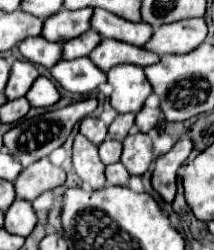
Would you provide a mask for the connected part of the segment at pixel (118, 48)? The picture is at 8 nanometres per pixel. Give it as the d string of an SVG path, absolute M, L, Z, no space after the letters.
M103 39L95 51L91 51L89 59L103 71L109 73L111 67L121 65L121 63L133 63L139 67L147 67L159 61L159 55L149 53L141 47L117 41L117 39Z

